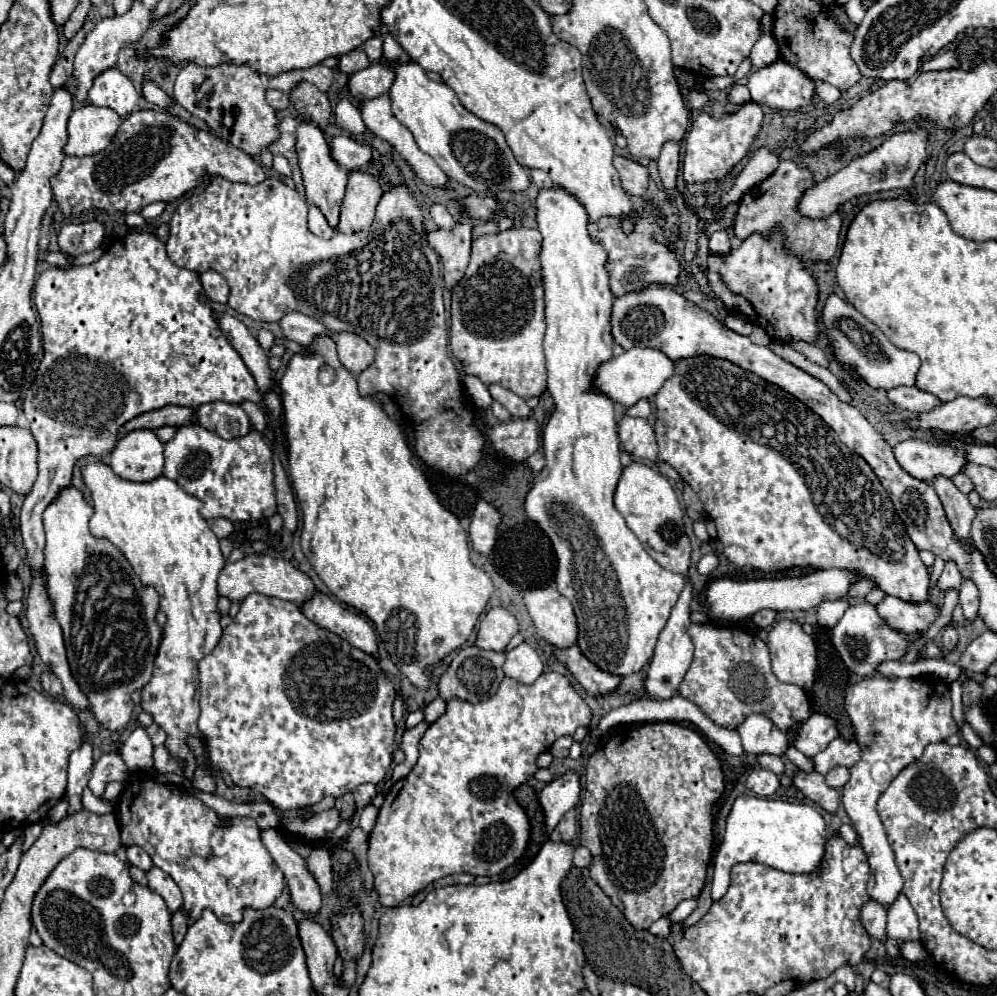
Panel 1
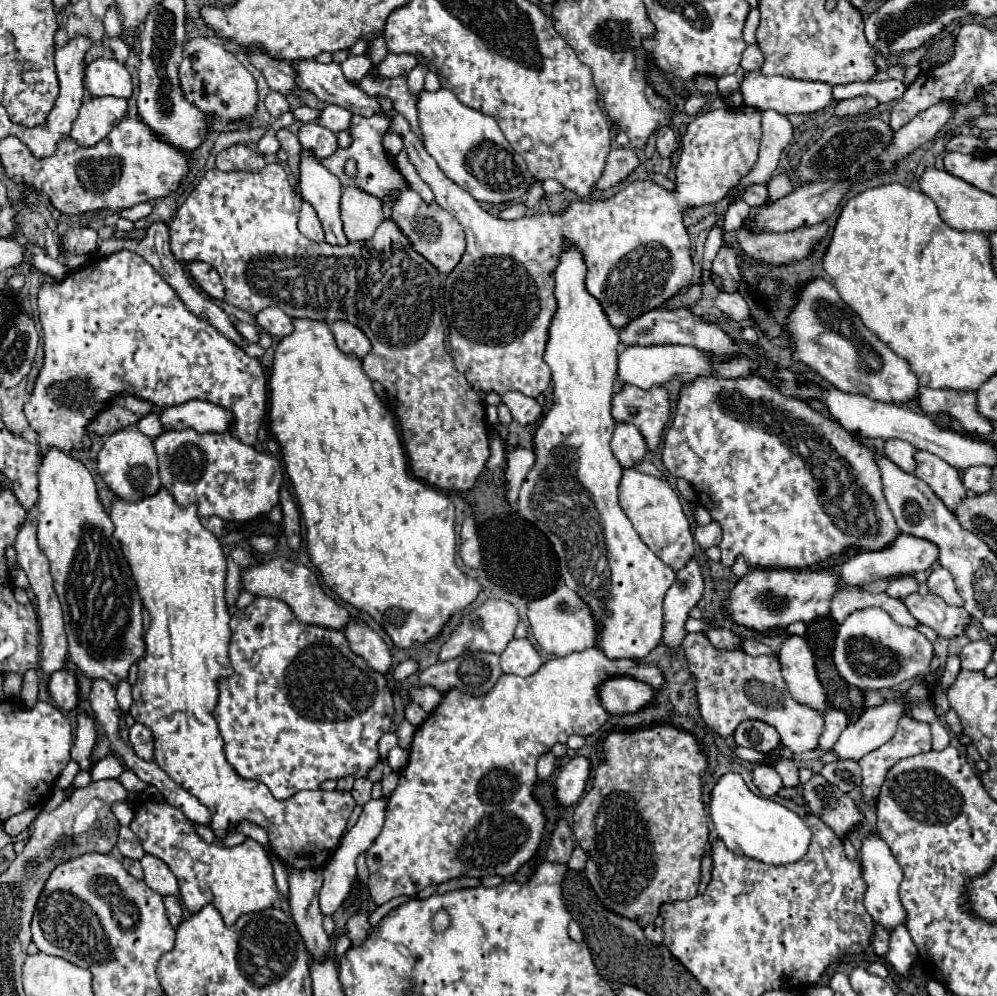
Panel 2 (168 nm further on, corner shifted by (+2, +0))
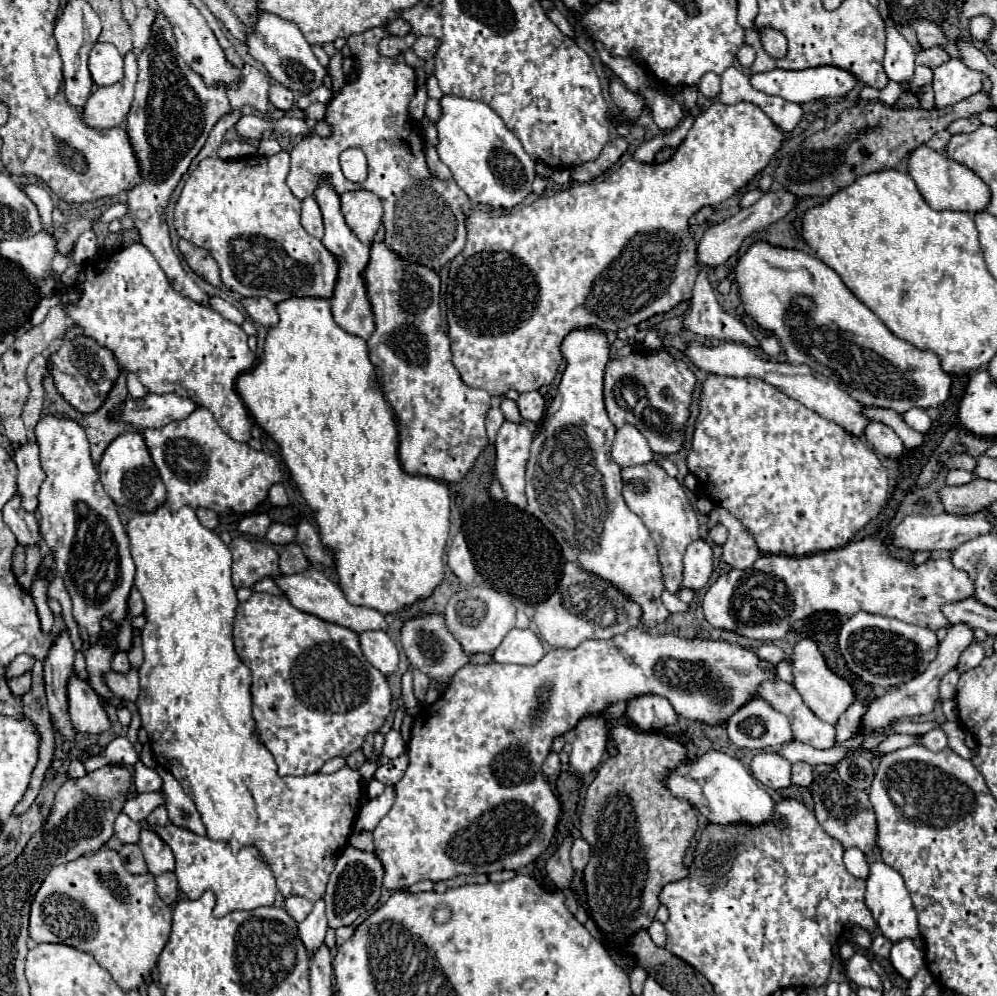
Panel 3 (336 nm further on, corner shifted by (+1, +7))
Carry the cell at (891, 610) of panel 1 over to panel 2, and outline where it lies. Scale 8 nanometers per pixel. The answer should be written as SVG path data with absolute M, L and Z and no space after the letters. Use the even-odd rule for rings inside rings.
M912 593L904 597L902 603L920 625L932 627L940 637L946 639L962 635L964 627L972 621L962 607L950 607L938 595L928 593L922 597L920 593Z

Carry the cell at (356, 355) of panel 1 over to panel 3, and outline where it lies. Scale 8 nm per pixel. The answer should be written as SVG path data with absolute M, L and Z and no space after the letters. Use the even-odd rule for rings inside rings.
M323 182L317 192L315 192L315 200L323 212L323 222L325 222L325 236L323 236L323 246L335 254L337 262L339 262L339 278L335 280L335 290L331 296L331 310L335 316L335 322L349 334L361 336L363 340L367 340L373 330L375 330L375 322L373 322L373 310L371 310L371 302L367 298L367 286L363 282L363 270L367 268L369 262L369 246L361 244L357 240L357 236L349 230L343 214L341 214L341 204L339 204L339 196L337 192L329 186L329 182Z

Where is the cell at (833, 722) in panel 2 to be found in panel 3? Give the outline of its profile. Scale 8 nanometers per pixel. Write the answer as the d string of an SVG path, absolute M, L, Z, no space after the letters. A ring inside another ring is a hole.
M855 700L847 712L839 718L839 722L835 724L835 730L837 730L837 742L845 742L849 738L855 738L859 732L861 732L861 718L865 714L867 706L865 702L861 700Z

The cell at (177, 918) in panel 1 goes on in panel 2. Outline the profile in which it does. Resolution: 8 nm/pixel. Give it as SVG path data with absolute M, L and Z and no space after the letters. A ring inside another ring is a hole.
M170 895L170 897L164 897L164 905L166 905L166 915L168 915L172 927L176 929L182 921L182 903L178 897Z

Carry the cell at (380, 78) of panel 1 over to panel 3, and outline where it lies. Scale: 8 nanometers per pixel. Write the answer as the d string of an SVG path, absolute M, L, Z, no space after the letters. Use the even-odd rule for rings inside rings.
M423 36L423 38L417 38L417 42L413 44L413 50L415 50L415 54L417 54L419 58L423 58L423 60L433 60L437 46L439 46L439 40L437 40L437 38Z

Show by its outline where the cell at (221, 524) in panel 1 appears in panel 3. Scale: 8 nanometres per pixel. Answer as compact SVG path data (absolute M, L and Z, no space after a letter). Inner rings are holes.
M199 508L197 510L197 518L199 522L205 526L205 528L215 528L219 524L219 518L213 510L207 510L207 508Z

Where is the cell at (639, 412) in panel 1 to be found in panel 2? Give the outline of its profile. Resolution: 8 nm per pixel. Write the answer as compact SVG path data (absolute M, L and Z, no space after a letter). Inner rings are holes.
M624 385L612 399L614 421L634 423L644 435L648 449L654 449L660 441L662 429L670 417L668 393L664 387L652 387L648 391Z

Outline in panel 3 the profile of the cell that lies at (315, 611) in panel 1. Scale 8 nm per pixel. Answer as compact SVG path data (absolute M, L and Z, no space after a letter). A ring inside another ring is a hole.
M377 630L377 632L363 632L359 634L361 638L361 648L363 648L363 654L365 658L383 674L383 676L389 676L397 670L397 664L399 664L399 654L397 654L397 648L395 644L391 642L391 638Z

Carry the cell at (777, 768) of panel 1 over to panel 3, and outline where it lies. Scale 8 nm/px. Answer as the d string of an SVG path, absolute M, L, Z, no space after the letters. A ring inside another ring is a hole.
M797 762L793 764L793 784L797 786L811 786L813 782L813 766L811 764L805 764L805 762Z

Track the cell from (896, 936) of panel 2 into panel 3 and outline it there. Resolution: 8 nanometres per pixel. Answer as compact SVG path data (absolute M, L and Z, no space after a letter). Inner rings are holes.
M901 940L893 944L889 962L905 980L911 980L919 968L925 966L925 954L913 944L913 940Z

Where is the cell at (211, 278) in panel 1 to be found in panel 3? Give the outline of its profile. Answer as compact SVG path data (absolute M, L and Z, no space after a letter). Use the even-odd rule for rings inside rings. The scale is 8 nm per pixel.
M179 238L179 250L185 258L185 262L189 264L189 268L199 274L201 278L205 278L209 284L213 286L221 286L221 276L219 276L219 266L217 262L211 258L211 254L207 254L207 250L195 246L193 242L187 242L183 238Z

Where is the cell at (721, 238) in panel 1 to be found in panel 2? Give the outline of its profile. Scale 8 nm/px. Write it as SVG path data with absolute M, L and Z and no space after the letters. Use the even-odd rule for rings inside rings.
M722 245L722 249L712 261L712 271L720 277L724 293L738 291L738 285L742 283L742 279L740 279L740 269L738 269L738 259L730 247Z

